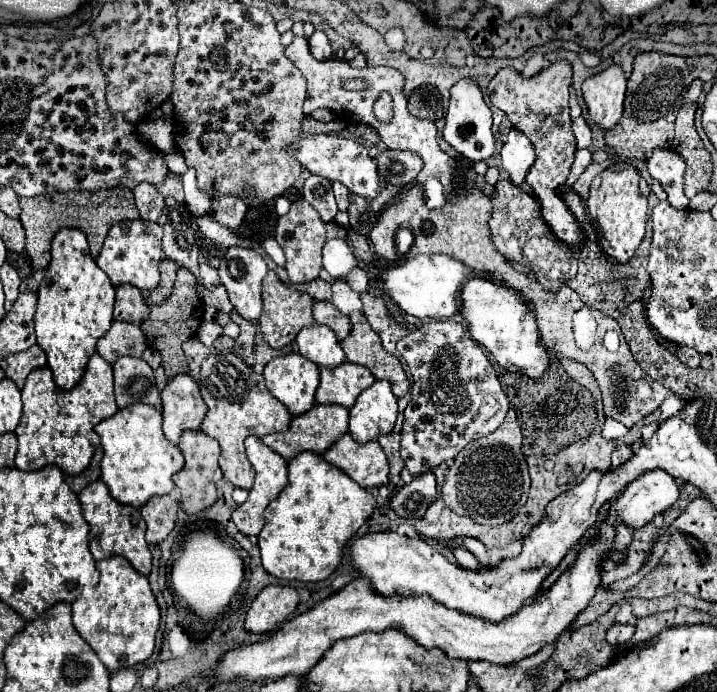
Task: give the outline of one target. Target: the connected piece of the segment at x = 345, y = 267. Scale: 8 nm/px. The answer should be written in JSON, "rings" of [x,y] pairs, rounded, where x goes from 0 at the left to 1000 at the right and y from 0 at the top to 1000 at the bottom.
{"rings":[[[466,344],[452,353],[452,387],[460,399],[483,402],[494,384],[499,384],[499,379],[480,347]]]}

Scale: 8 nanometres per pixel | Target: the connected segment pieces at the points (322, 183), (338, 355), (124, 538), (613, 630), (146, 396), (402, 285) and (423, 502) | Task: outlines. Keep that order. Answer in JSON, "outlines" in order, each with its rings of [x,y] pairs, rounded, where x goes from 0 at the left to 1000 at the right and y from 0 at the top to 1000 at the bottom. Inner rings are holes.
{"outlines":[[[[432,254],[424,263],[424,275],[421,283],[441,301],[441,306],[446,309],[446,315],[452,321],[463,321],[471,301],[469,301],[469,289],[463,280],[463,266],[460,260],[449,257],[449,254]]],[[[449,468],[421,474],[413,486],[413,497],[418,503],[418,512],[444,529],[471,529],[483,523],[483,512],[469,483]]],[[[134,694],[128,699],[123,699],[112,714],[112,728],[114,728],[114,740],[120,754],[126,757],[126,798],[134,809],[145,809],[153,803],[173,803],[195,829],[206,829],[212,821],[212,801],[206,795],[206,783],[201,780],[201,769],[204,769],[204,754],[195,746],[195,737],[187,731],[170,731],[165,728],[156,717],[153,708],[148,705],[148,699],[142,694]]],[[[854,902],[845,913],[845,925],[848,925],[848,931],[862,934],[862,931],[876,928],[884,919],[884,913],[887,913],[887,908],[881,902]]],[[[170,514],[159,523],[159,566],[165,590],[201,581],[223,590],[223,566],[215,555],[215,535],[198,517]]],[[[619,367],[603,370],[580,370],[566,376],[552,387],[541,387],[533,393],[530,405],[536,419],[547,428],[547,434],[572,457],[580,460],[628,460],[642,454],[642,419],[647,408],[658,399],[658,387],[650,387],[642,376],[633,376]]],[[[594,682],[566,699],[544,725],[544,734],[558,749],[589,749],[597,731],[608,723],[608,688]]]]}

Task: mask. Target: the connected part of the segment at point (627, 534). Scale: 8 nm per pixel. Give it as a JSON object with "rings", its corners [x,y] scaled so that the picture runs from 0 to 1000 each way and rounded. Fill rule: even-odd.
{"rings":[[[865,756],[859,762],[859,795],[873,795],[876,792],[876,786],[879,786],[879,780],[881,780],[881,766],[873,762],[869,756]]]}

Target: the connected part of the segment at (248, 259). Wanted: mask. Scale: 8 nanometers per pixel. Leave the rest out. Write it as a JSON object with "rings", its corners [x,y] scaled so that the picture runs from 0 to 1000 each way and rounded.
{"rings":[[[326,355],[318,358],[304,393],[332,454],[349,465],[357,465],[365,451],[363,410],[374,393],[368,373],[354,361]]]}

